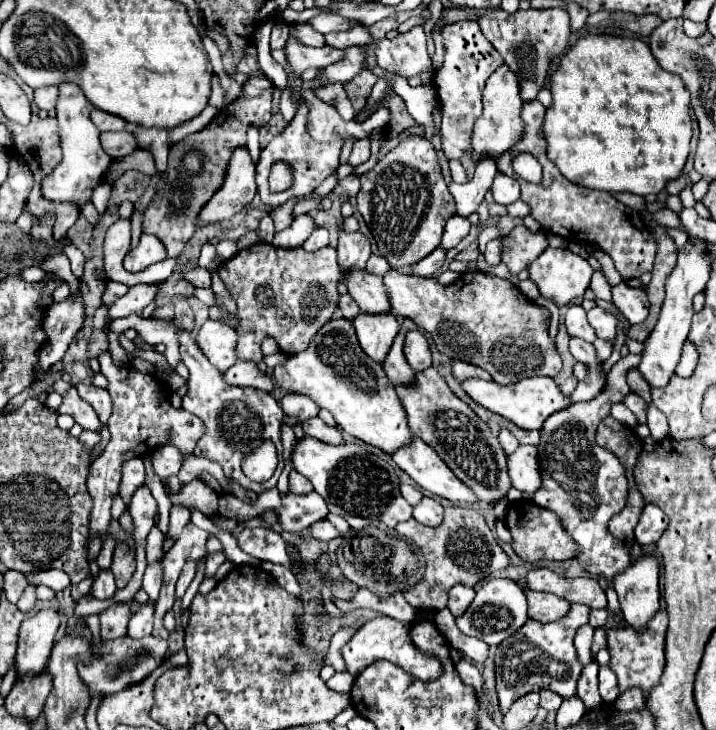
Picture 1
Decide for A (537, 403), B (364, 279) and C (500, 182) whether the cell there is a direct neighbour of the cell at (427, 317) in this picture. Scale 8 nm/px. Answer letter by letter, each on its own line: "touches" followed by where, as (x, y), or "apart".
A: touches (522, 379)
B: touches (386, 292)
C: apart

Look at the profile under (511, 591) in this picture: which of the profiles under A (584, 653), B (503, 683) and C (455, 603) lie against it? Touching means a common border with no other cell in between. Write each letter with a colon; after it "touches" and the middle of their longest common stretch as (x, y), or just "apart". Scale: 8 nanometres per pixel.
A: apart
B: touches (513, 632)
C: touches (467, 606)

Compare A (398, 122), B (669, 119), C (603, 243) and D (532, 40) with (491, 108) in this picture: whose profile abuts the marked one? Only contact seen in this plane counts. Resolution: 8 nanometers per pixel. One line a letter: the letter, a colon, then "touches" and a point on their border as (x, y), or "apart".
A: apart
B: apart
C: touches (522, 124)
D: touches (518, 79)

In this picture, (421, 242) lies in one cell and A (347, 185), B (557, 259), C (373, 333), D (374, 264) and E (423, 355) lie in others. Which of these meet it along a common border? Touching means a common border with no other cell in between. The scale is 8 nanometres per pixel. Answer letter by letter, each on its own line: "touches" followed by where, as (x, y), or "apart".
A: touches (359, 186)
B: apart
C: apart
D: touches (386, 260)
E: apart

